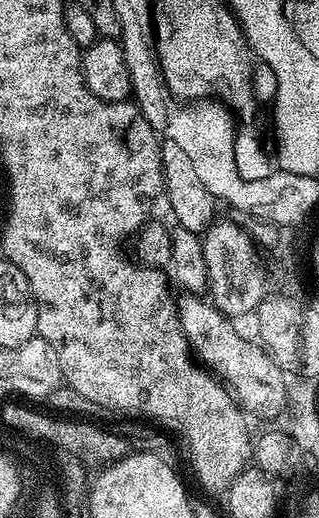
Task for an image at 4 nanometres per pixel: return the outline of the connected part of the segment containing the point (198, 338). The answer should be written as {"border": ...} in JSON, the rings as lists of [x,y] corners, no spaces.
{"border":[[[184,292],[177,297],[177,301],[181,329],[193,353],[200,356],[199,361],[205,367],[227,383],[239,407],[249,415],[264,418],[281,415],[287,407],[284,370],[271,358],[270,353],[253,339],[244,338],[235,326],[237,323],[201,295]]]}

